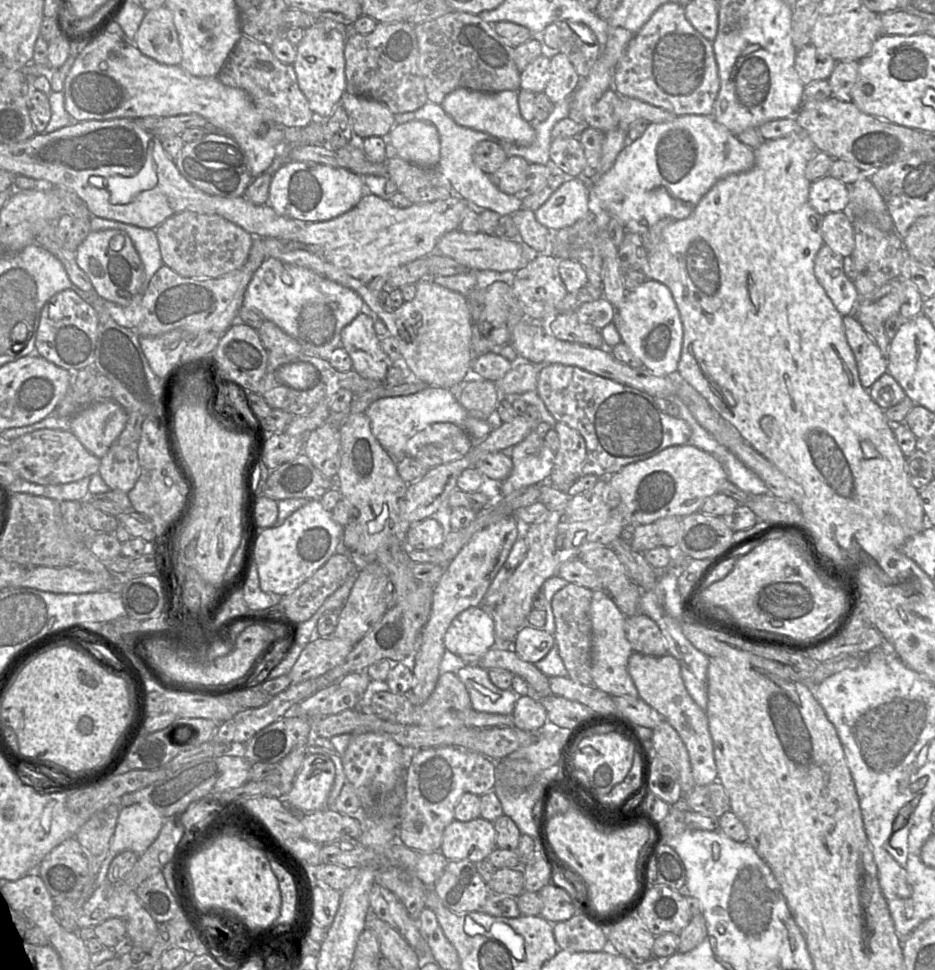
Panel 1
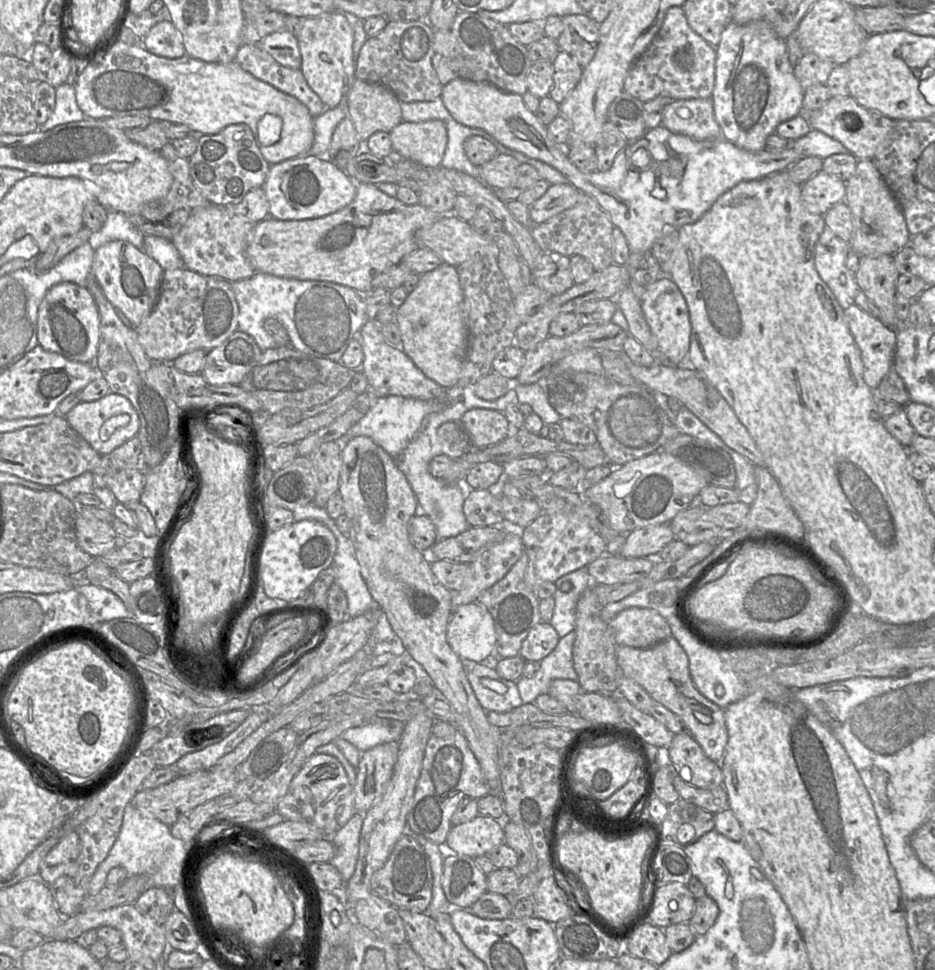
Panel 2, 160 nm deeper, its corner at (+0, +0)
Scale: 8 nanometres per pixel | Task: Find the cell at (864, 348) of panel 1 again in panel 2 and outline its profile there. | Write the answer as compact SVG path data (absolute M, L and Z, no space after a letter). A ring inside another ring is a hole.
M856 304L844 310L849 330L861 351L863 377L866 384L875 391L885 375L893 369L897 330L884 325Z

